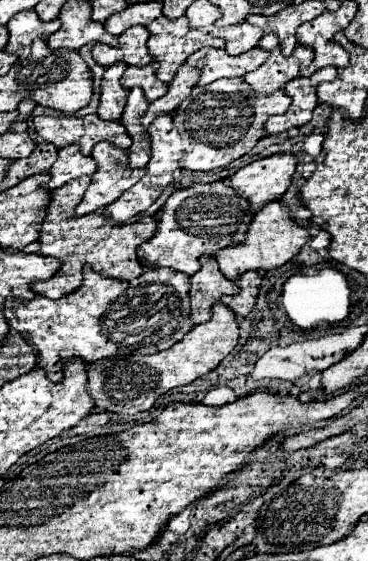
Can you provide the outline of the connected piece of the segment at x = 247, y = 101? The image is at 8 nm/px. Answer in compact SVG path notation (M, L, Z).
M244 77L218 79L206 87L194 87L190 97L172 115L174 125L180 127L178 133L182 133L190 143L186 145L186 153L180 159L180 167L192 171L212 171L216 167L226 167L238 157L250 153L250 149L266 135L266 119L284 113L290 103L292 99L286 97L284 91L254 95Z

